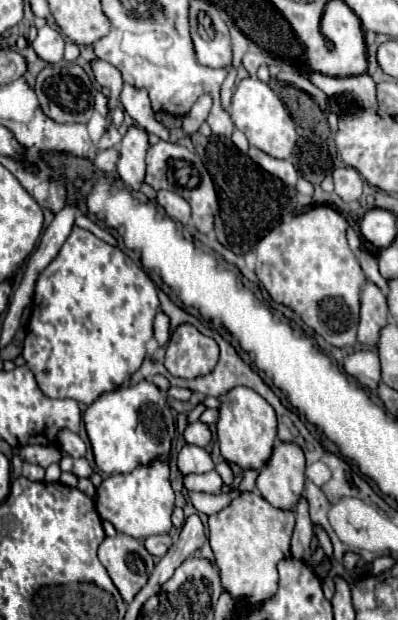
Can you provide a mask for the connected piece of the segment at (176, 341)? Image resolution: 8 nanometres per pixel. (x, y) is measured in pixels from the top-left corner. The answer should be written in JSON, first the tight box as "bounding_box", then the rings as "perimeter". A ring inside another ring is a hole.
{"bounding_box":[164,324,218,378],"perimeter":[[[184,324],[178,328],[178,332],[174,332],[170,336],[170,342],[166,346],[166,358],[164,358],[164,366],[166,370],[176,376],[176,378],[198,378],[204,374],[210,374],[218,362],[218,346],[212,338],[202,336],[196,332],[196,336],[190,336],[194,328]]]}

